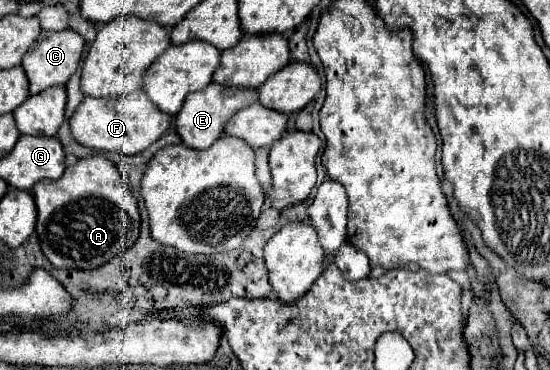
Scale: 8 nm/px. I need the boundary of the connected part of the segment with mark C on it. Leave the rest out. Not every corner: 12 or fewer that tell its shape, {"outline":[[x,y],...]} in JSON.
{"outline":[[71,30],[45,32],[21,62],[29,92],[65,86],[83,54]]}

